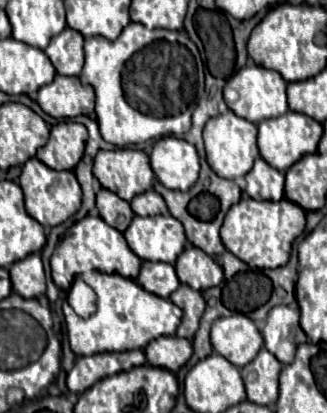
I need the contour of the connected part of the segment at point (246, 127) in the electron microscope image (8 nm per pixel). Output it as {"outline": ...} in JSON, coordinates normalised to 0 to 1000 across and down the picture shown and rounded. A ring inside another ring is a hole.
{"outline":[[[691,271],[673,281],[654,281],[624,305],[624,358],[630,358],[630,387],[642,407],[679,426],[679,431],[734,431],[752,426],[789,383],[789,354],[783,354],[783,300],[722,281],[716,271]]]}

